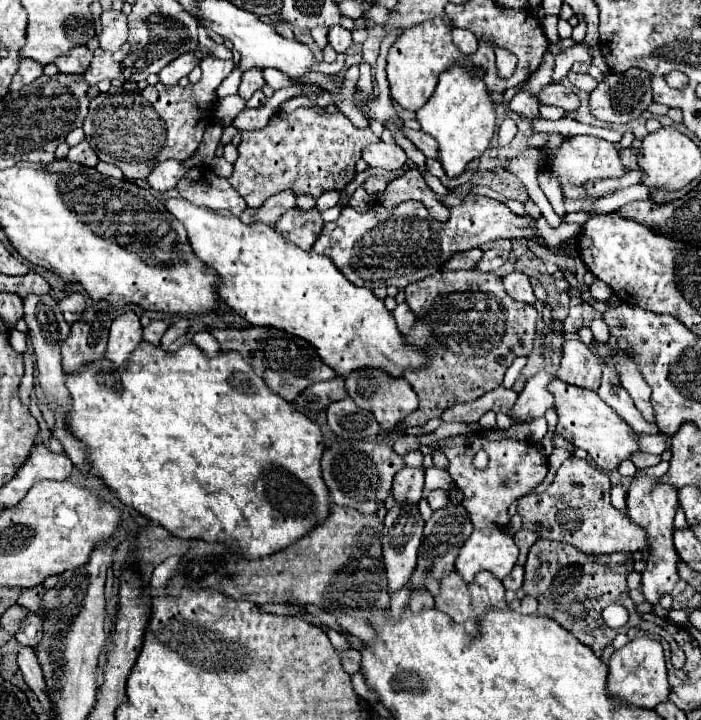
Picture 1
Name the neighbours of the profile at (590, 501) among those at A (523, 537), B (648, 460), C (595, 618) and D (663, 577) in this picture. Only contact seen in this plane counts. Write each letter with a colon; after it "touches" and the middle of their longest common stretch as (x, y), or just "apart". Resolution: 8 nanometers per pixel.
A: touches (532, 531)
B: apart
C: touches (583, 551)
D: touches (641, 527)

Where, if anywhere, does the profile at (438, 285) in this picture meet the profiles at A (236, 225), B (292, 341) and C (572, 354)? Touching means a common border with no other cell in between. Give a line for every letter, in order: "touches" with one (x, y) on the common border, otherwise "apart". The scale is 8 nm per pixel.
A: touches (416, 349)
B: apart
C: apart

